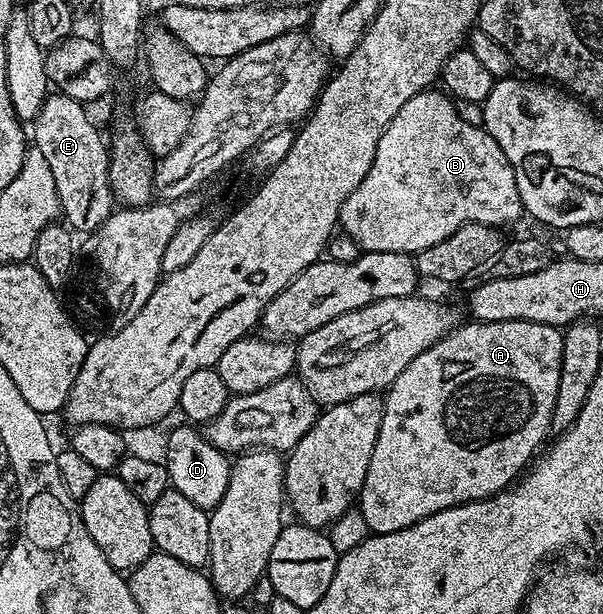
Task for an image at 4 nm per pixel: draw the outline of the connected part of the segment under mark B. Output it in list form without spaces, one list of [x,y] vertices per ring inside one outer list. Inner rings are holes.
[[[431,88],[421,90],[416,96],[412,96],[412,100],[408,100],[408,104],[404,104],[404,108],[400,108],[396,116],[392,116],[392,124],[388,124],[388,128],[384,128],[384,136],[380,136],[380,144],[376,148],[372,168],[368,168],[368,176],[364,176],[364,180],[360,180],[360,184],[350,193],[348,200],[344,200],[342,210],[338,214],[338,221],[344,234],[350,237],[362,252],[400,252],[413,256],[424,248],[432,248],[432,244],[440,244],[440,240],[452,236],[469,222],[507,228],[506,226],[512,225],[518,217],[523,217],[523,214],[520,192],[516,188],[516,172],[512,164],[508,164],[508,156],[504,156],[500,144],[496,144],[496,140],[485,128],[468,124],[468,120],[461,118],[458,115],[457,105],[449,94],[441,89]]]

